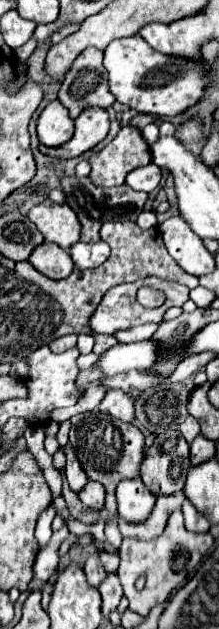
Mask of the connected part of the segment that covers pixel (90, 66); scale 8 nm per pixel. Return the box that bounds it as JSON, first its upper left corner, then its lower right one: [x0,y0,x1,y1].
[59,48,115,118]

